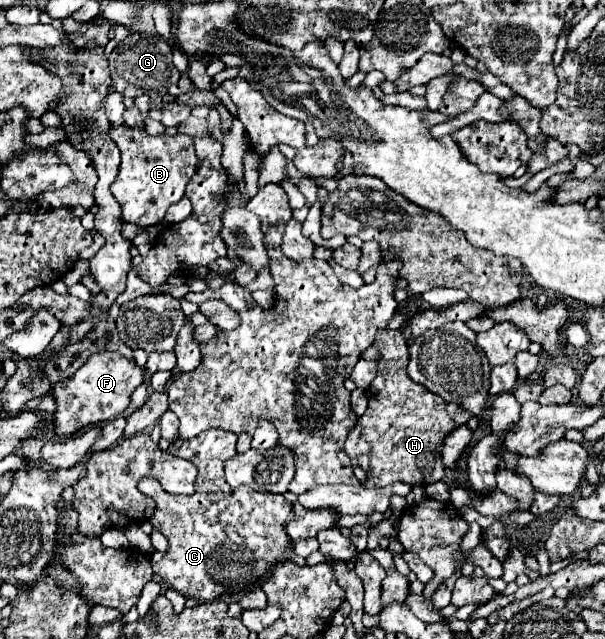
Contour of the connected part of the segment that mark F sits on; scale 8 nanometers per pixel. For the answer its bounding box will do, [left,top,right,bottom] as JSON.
[54,353,144,439]

